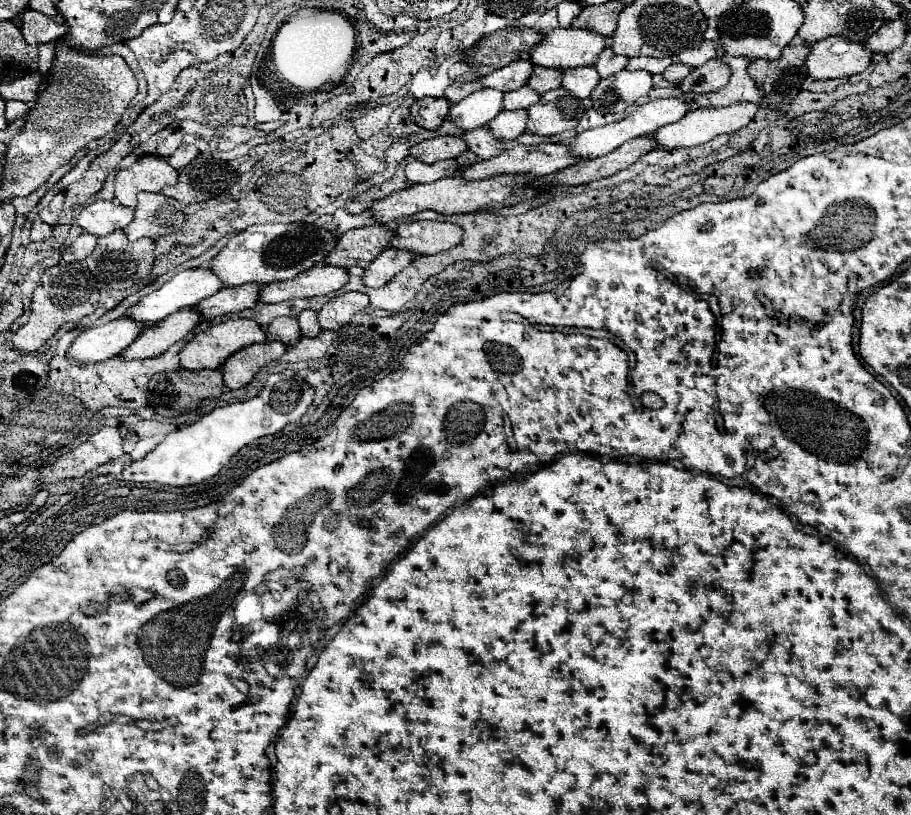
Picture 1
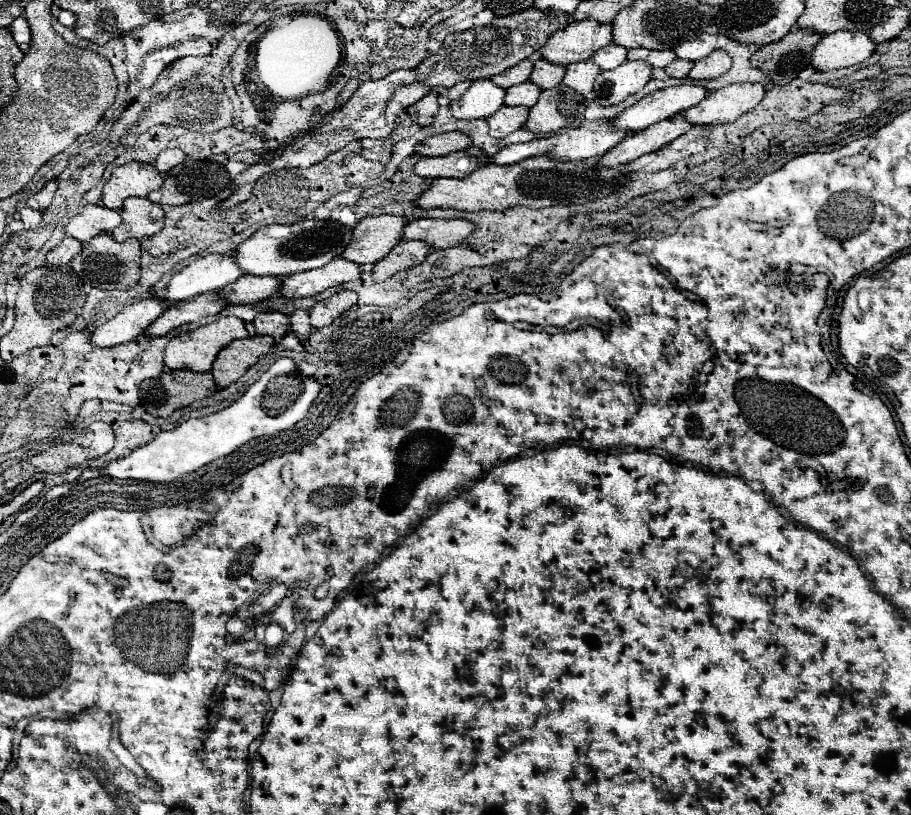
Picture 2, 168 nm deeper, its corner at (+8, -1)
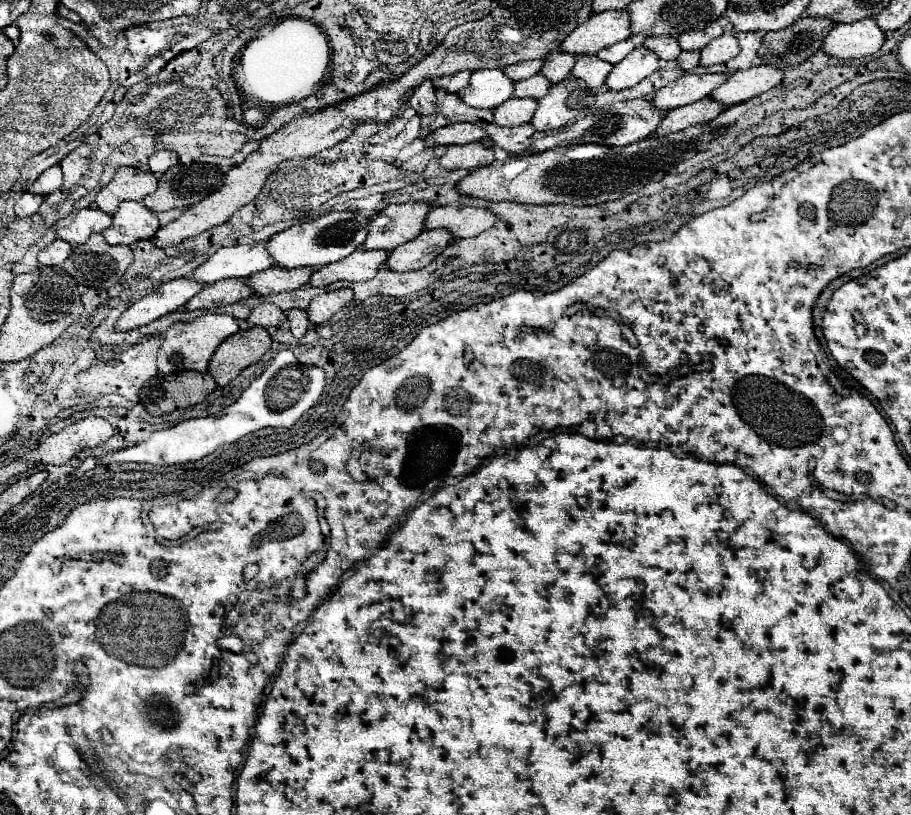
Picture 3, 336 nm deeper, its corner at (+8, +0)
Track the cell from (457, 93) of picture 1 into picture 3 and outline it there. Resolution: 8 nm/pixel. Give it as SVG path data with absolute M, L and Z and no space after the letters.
M460 71L452 77L444 77L440 83L442 83L442 89L448 91L448 93L460 93L462 89L468 87L468 81L470 81L470 71Z

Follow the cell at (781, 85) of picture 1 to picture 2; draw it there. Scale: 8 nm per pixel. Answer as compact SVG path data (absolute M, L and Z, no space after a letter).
M792 28L782 40L760 46L752 54L750 62L752 62L752 66L760 68L774 84L782 86L782 84L788 84L790 80L794 80L800 70L804 70L806 66L810 66L810 58L812 58L812 52L814 52L818 40L820 40L820 34L814 32L814 30L810 30L810 28Z

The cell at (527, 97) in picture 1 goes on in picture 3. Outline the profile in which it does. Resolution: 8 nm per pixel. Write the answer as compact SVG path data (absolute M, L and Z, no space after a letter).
M532 75L530 79L526 79L526 81L518 81L516 85L514 85L514 97L520 97L520 99L524 99L524 97L530 97L530 99L542 99L546 93L548 93L548 89L550 89L550 81L544 77L544 75Z

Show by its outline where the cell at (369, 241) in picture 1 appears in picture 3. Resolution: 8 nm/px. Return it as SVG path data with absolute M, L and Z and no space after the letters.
M402 203L388 205L368 223L368 237L362 245L366 251L384 249L392 251L424 229L424 215L430 211L428 203Z

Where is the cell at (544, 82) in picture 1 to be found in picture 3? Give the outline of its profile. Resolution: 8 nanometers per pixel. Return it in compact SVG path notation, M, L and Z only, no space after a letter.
M552 51L544 57L544 65L542 65L542 75L550 81L550 83L560 83L562 79L566 79L574 67L576 57L570 53L560 53L560 51Z

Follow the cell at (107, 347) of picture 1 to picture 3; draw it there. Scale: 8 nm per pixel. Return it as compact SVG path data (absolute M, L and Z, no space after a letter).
M182 277L168 283L162 283L156 293L150 293L130 305L120 319L116 321L116 331L132 331L144 327L176 309L180 309L188 299L192 299L200 291L200 283L192 283L192 279Z

